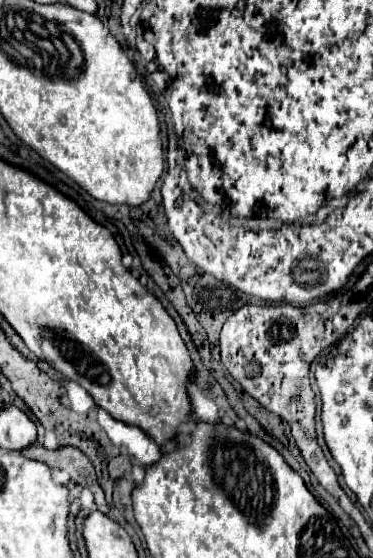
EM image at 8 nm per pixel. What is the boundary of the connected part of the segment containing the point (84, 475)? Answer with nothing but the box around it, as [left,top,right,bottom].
[21,443,109,515]

